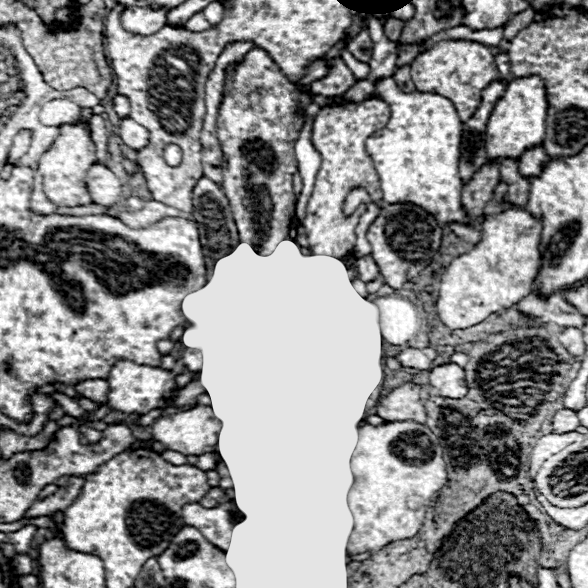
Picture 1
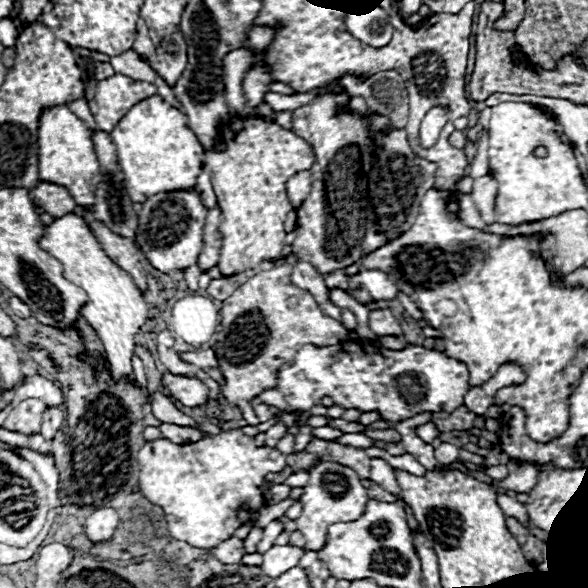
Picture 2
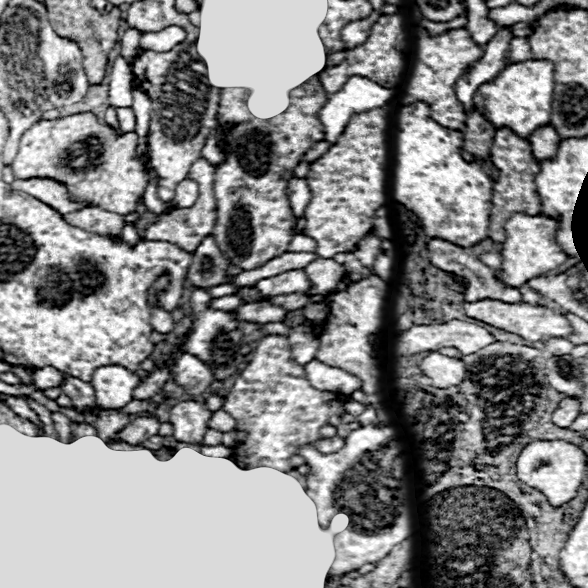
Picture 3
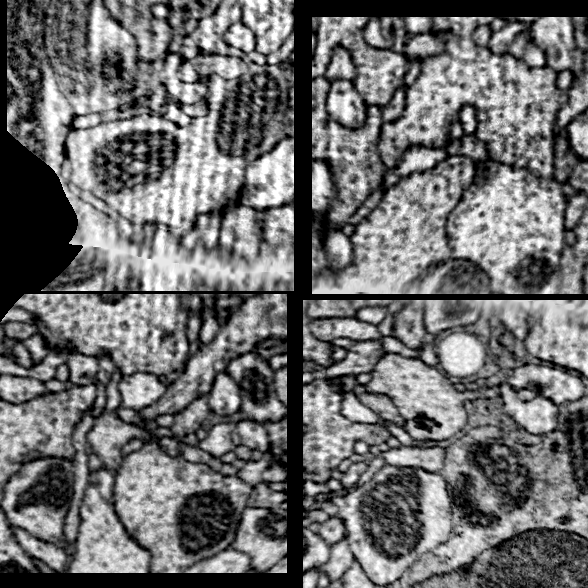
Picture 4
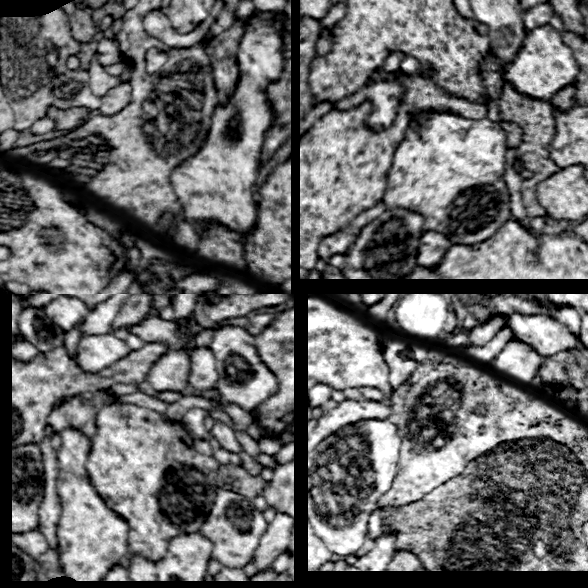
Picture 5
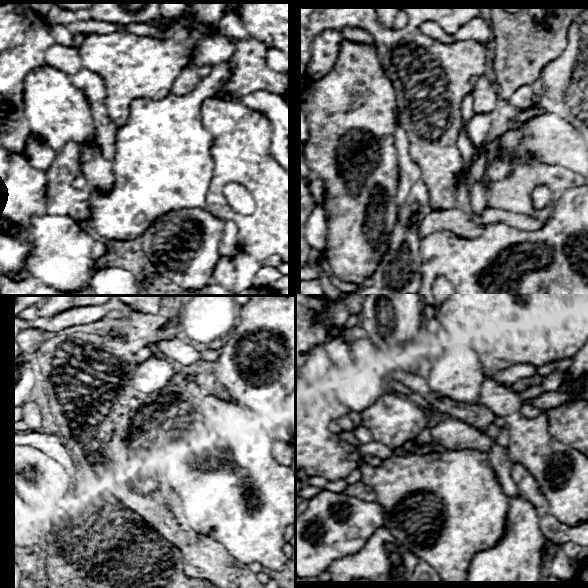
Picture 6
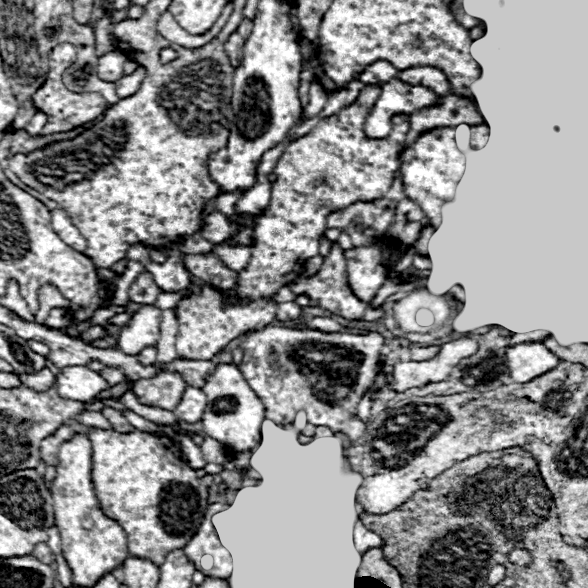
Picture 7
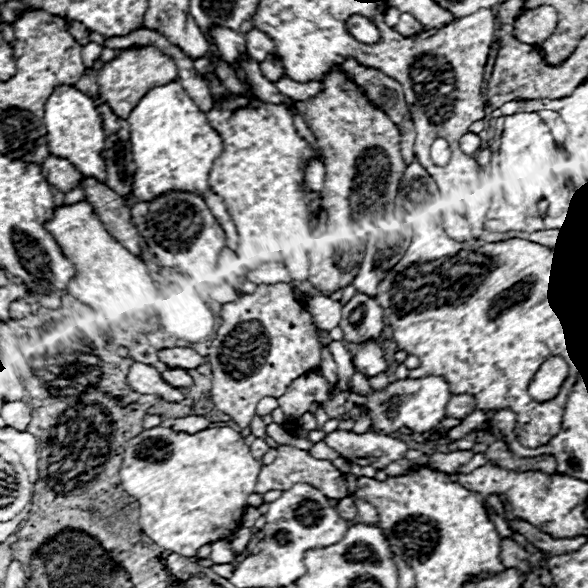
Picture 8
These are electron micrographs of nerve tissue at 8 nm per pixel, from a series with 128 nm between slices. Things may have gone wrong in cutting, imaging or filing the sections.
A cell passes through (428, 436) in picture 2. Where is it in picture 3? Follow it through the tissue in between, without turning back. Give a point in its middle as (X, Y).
(190, 420)

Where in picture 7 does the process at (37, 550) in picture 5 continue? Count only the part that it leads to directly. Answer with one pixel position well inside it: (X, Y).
(43, 553)

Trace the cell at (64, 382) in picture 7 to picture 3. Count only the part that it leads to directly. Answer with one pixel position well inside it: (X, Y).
(114, 385)

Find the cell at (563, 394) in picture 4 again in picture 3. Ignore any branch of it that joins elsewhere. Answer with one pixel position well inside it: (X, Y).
(465, 337)

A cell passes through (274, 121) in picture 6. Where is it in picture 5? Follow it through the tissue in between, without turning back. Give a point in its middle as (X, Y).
(386, 98)

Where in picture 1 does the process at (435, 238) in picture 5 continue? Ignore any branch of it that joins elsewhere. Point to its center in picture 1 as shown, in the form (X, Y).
(556, 311)

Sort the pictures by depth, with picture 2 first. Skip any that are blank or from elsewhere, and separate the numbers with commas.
2, 8, 1, 6, 3, 4, 5, 7

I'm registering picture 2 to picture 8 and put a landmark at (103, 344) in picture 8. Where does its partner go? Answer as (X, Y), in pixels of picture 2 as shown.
(119, 343)

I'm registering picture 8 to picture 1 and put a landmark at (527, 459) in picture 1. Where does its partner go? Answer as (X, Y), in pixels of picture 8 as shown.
(41, 458)

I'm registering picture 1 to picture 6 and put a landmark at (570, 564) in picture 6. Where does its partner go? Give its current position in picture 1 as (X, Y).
(8, 563)

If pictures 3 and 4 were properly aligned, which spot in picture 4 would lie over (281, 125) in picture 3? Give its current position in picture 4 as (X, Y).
(337, 185)

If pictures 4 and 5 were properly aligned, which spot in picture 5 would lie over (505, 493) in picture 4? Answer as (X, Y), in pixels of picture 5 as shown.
(478, 417)

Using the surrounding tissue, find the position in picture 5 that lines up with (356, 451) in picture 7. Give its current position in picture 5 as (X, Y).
(387, 424)

